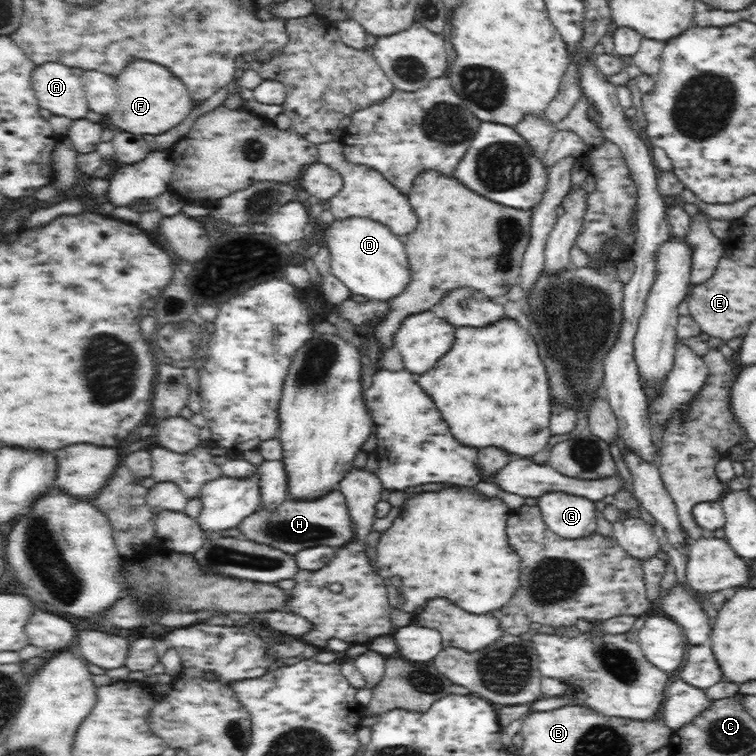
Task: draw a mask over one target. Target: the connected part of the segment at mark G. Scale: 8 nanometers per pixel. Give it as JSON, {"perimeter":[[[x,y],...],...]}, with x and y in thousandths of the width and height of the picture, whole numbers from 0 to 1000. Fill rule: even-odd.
{"perimeter":[[[722,649],[706,659],[721,692],[746,713],[786,706],[788,669],[784,661],[746,649]]]}

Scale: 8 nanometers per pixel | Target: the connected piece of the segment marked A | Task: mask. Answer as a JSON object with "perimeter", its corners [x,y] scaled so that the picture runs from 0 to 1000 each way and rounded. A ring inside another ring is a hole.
{"perimeter":[[[79,83],[53,85],[44,93],[42,110],[53,143],[95,159],[114,153],[118,138],[101,91]]]}

